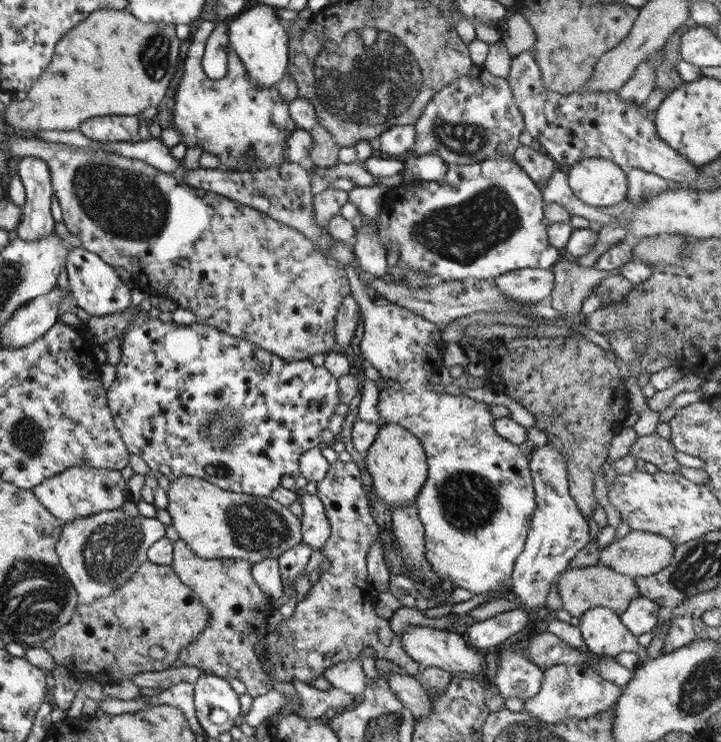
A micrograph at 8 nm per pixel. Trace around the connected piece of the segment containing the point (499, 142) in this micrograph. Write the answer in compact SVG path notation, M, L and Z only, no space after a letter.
M475 64L469 68L469 72L465 72L463 76L455 78L453 82L437 90L412 125L415 128L415 143L410 151L411 154L421 156L421 154L436 153L447 164L456 165L473 164L489 157L495 159L499 155L511 155L520 145L519 136L524 129L521 113L513 102L507 80L497 78L489 74L483 65Z

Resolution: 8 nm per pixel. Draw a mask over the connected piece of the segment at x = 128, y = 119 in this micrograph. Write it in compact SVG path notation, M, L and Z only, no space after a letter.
M105 115L85 119L78 128L83 135L102 143L117 143L135 139L138 129L136 116Z

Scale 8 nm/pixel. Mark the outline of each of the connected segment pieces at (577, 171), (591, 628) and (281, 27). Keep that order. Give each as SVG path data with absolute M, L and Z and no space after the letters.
M585 158L573 163L566 180L573 197L588 206L609 207L626 199L625 169L611 160Z
M590 608L578 619L576 638L597 657L615 658L620 652L631 652L639 659L646 658L646 647L636 643L636 637L609 608Z
M250 4L234 18L230 18L229 24L226 25L227 36L229 40L229 51L237 56L237 59L243 68L245 68L245 76L261 90L267 90L271 86L276 86L277 82L283 78L286 73L289 58L287 56L287 34L286 24L279 21L275 6L267 6L267 4Z

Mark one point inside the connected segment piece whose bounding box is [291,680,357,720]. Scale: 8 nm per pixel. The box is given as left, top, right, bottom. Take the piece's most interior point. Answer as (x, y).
(314, 703)

